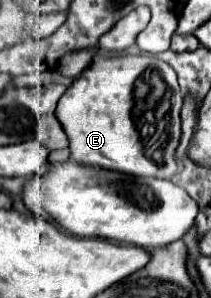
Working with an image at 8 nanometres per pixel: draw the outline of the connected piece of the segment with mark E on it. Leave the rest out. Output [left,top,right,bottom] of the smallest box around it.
[57,56,183,180]

